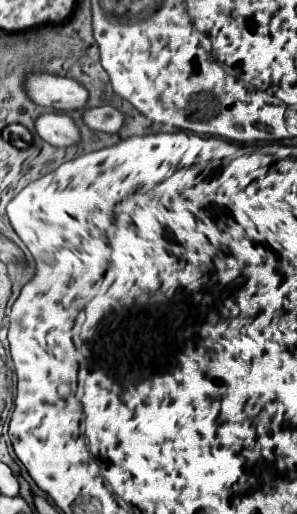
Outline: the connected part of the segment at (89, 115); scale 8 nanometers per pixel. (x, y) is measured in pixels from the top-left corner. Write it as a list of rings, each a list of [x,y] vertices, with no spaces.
[[[100,106],[100,108],[90,108],[84,112],[84,122],[88,128],[98,130],[98,132],[108,132],[116,134],[124,126],[124,114],[116,110],[114,106]]]

